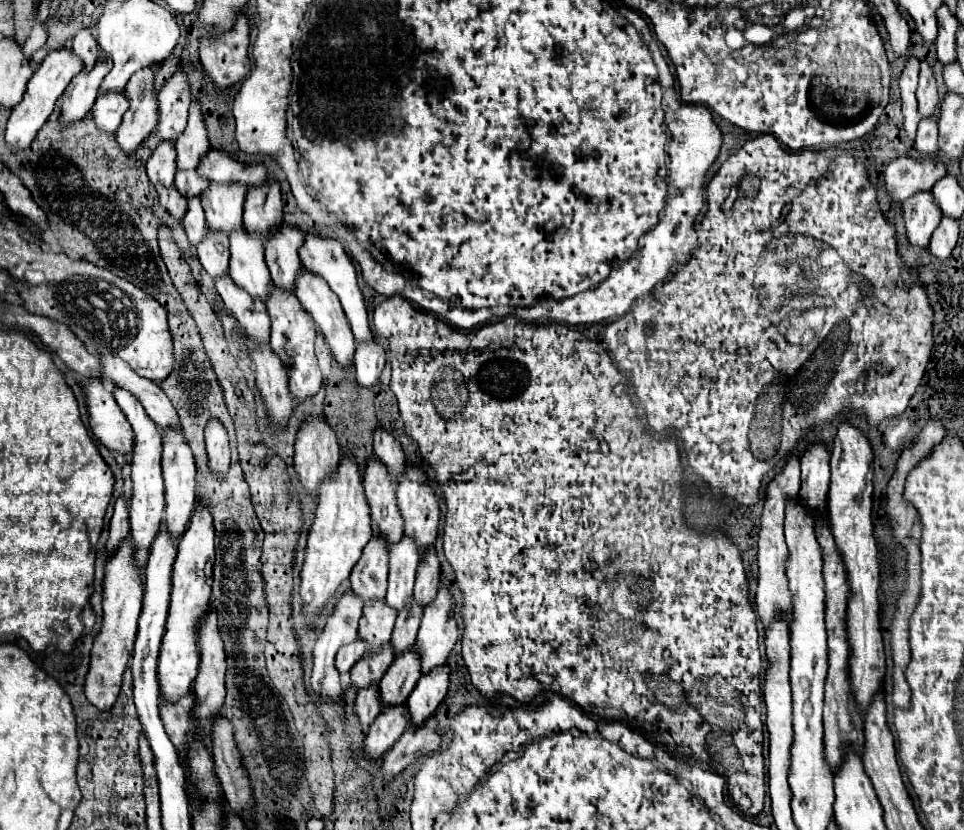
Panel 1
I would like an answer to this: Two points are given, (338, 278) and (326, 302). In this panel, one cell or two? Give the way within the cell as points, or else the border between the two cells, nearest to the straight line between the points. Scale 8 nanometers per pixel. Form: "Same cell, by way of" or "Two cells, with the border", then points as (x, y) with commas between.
Two cells, with the border (303, 266), (314, 272), (315, 276), (320, 276), (323, 280), (326, 280), (331, 292), (338, 296), (357, 344)

